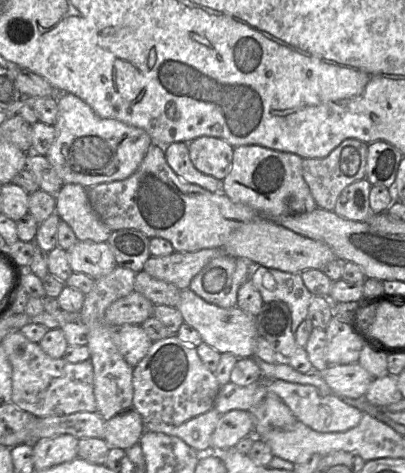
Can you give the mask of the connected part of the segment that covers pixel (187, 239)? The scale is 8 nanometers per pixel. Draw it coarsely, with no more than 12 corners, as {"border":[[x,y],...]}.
{"border":[[153,142],[128,178],[87,189],[111,231],[175,251],[223,247],[266,217],[181,179]]}

